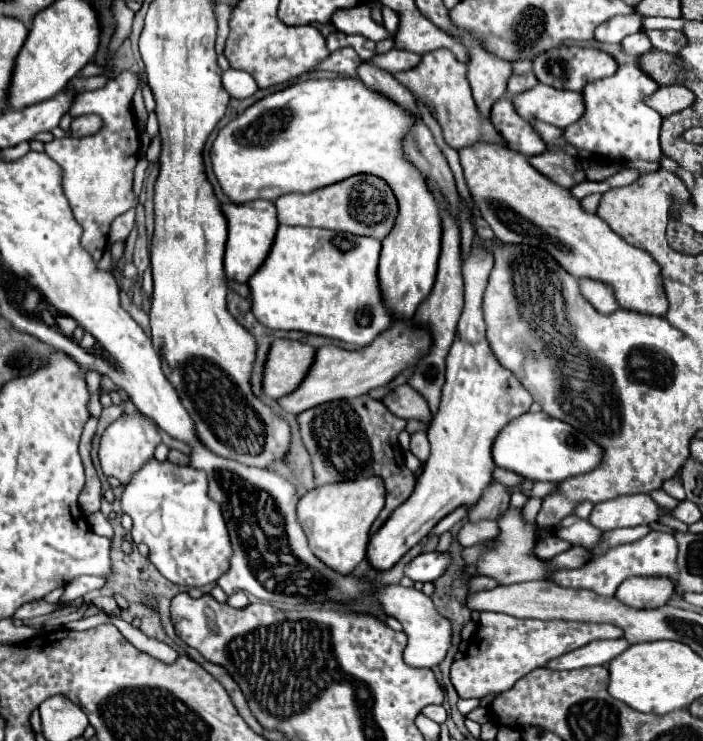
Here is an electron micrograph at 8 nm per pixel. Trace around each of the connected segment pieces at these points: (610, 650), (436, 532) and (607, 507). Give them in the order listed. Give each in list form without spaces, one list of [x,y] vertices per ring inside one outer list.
[[[615,638],[615,640],[599,640],[599,642],[589,642],[589,646],[581,646],[569,654],[563,654],[561,658],[555,658],[547,664],[547,668],[553,670],[573,670],[573,668],[585,668],[585,666],[597,666],[597,664],[607,664],[621,652],[629,648],[629,642],[625,638]]]
[[[459,506],[457,510],[453,510],[449,516],[445,516],[445,518],[443,518],[443,520],[441,520],[441,522],[439,522],[439,524],[437,524],[433,530],[431,530],[429,538],[431,538],[431,536],[441,536],[443,532],[451,530],[451,528],[453,528],[453,526],[455,526],[455,524],[457,524],[457,522],[459,522],[459,520],[465,516],[465,514],[467,514],[467,512],[463,510],[463,506]]]
[[[633,494],[595,504],[589,522],[603,530],[613,530],[623,526],[641,526],[657,522],[661,512],[665,510],[659,508],[649,494]]]

